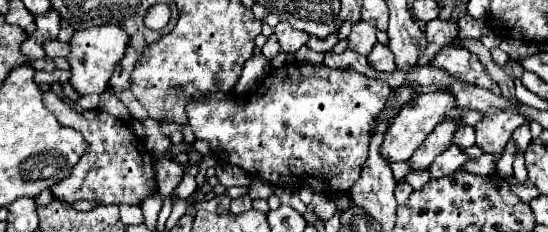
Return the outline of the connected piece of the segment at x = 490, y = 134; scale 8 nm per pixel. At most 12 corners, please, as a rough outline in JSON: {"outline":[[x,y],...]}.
{"outline":[[486,111],[474,127],[476,145],[500,155],[516,127],[528,123],[512,111]]}

